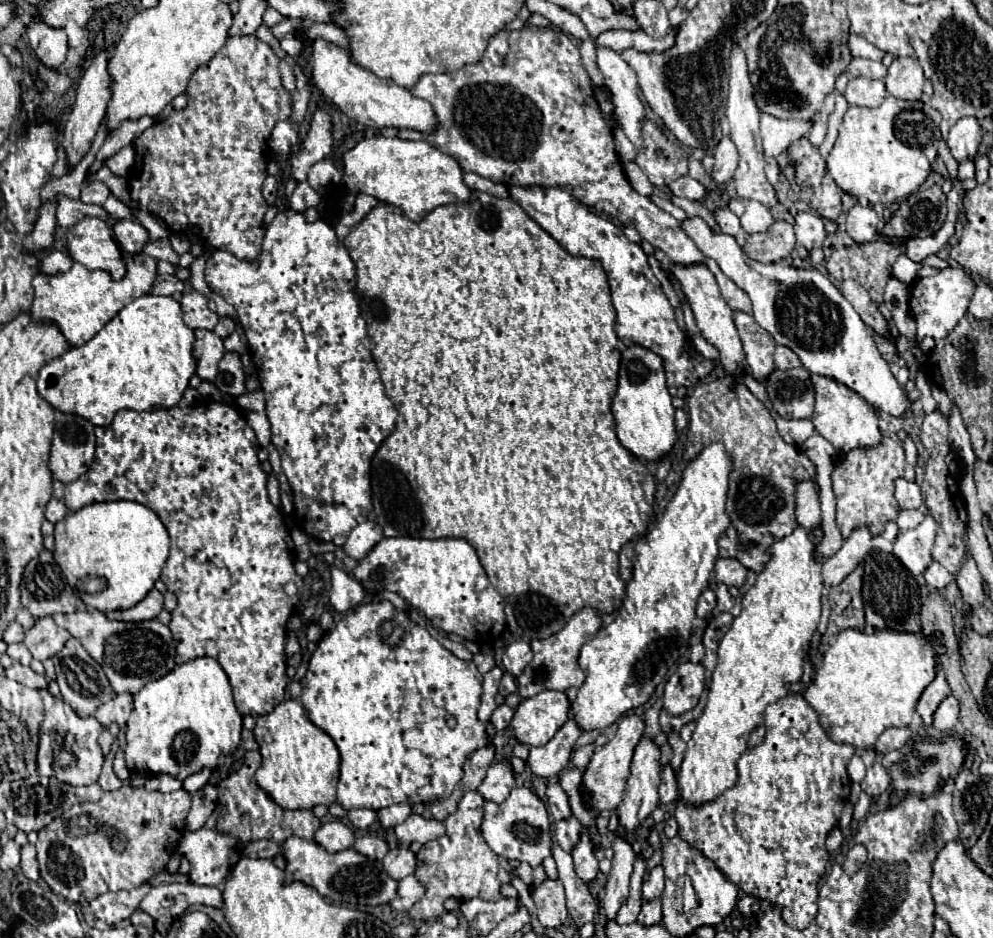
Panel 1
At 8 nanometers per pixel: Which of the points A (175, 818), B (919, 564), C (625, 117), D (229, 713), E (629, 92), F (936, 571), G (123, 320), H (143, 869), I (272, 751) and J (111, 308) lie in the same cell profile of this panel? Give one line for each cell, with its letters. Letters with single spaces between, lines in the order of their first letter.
A H
B
C E
D
F
G
I
J

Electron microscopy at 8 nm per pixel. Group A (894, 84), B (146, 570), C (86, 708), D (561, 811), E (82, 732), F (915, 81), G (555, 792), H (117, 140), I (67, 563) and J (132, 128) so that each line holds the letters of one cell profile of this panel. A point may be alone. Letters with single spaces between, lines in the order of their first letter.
A F
B I
C
D G
E
H J

